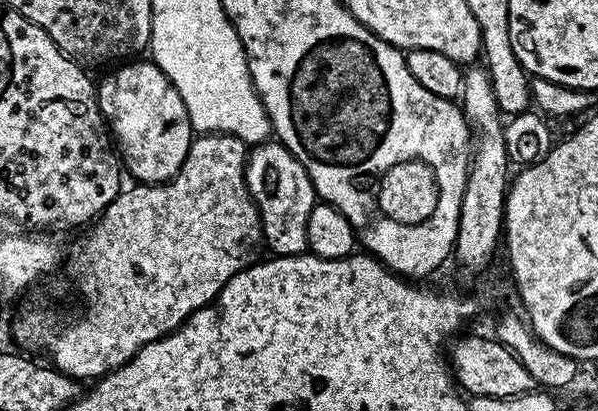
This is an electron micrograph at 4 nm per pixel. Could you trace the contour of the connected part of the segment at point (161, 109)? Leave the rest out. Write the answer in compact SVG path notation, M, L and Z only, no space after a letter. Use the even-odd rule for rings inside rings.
M132 59L121 64L113 75L112 81L104 77L96 85L96 101L100 104L100 113L105 122L110 123L110 133L114 138L115 148L122 158L125 170L133 173L137 182L145 185L159 185L162 181L170 181L184 165L186 151L190 151L194 130L190 123L190 115L186 115L186 103L182 103L182 95L174 87L172 80L156 66L151 59Z

